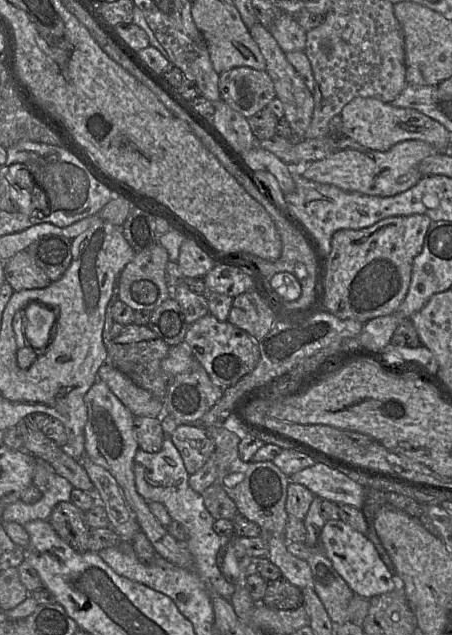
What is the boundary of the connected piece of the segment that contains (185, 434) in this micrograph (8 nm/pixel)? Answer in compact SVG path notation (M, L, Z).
M179 424L170 439L179 451L189 475L197 472L215 450L215 441L207 429L197 425Z

